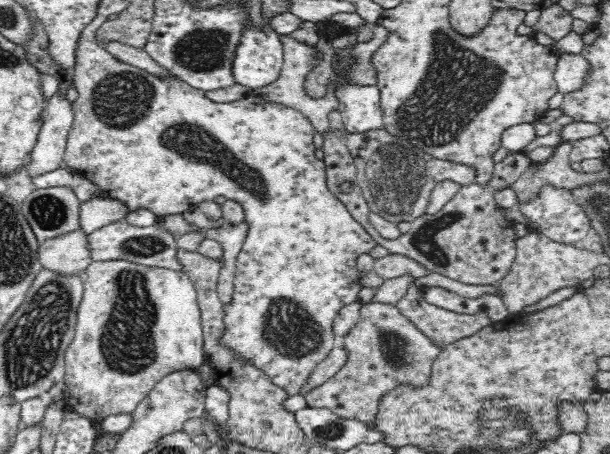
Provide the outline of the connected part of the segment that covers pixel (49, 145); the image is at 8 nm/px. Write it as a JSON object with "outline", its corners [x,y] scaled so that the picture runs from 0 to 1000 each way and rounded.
{"outline":[[[97,205],[75,229],[59,319],[51,333],[52,355],[38,372],[49,394],[56,396],[103,368],[111,291],[121,262],[116,231]]]}

